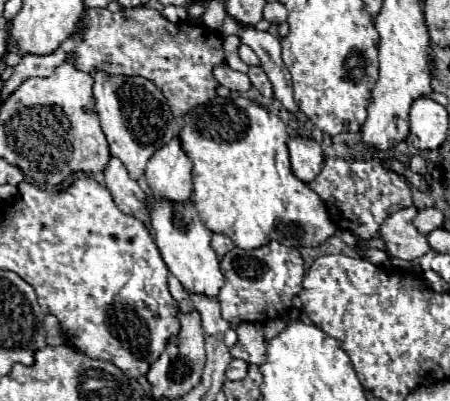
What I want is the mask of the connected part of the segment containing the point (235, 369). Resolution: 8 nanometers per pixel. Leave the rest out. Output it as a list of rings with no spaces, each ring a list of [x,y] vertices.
[[[231,360],[225,376],[227,380],[243,380],[247,376],[247,364],[243,360]]]

